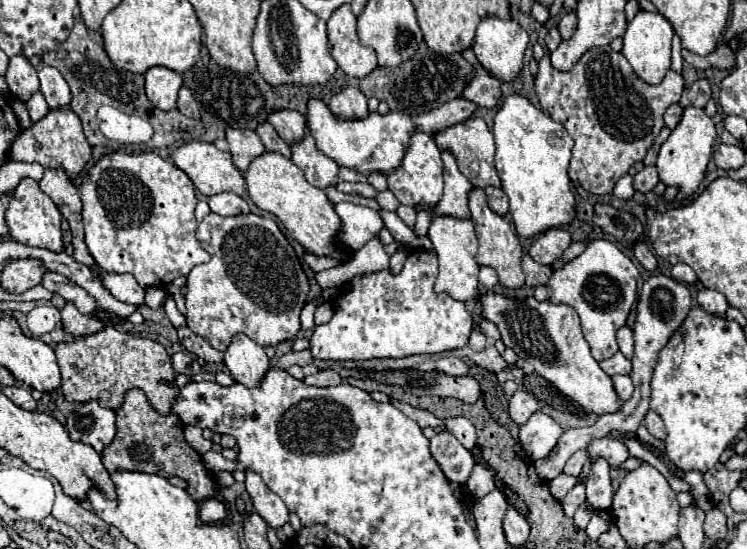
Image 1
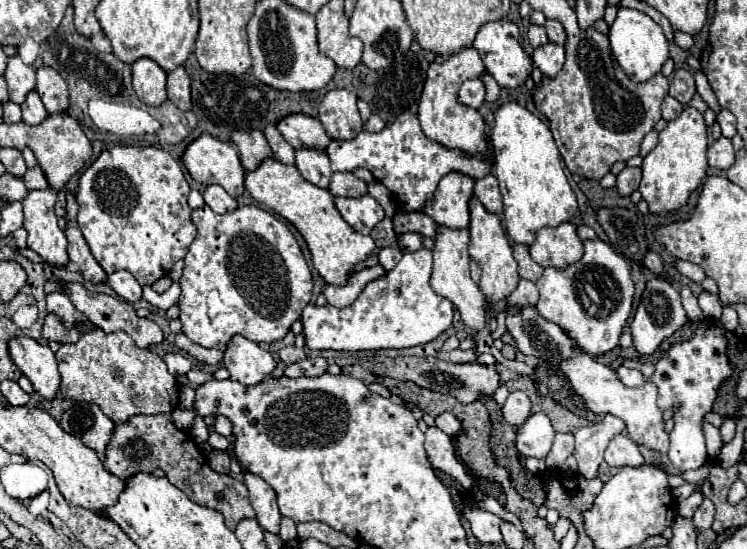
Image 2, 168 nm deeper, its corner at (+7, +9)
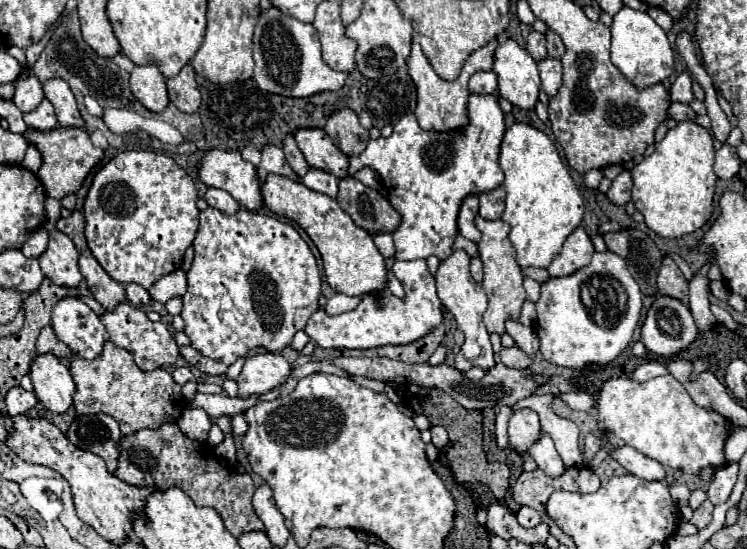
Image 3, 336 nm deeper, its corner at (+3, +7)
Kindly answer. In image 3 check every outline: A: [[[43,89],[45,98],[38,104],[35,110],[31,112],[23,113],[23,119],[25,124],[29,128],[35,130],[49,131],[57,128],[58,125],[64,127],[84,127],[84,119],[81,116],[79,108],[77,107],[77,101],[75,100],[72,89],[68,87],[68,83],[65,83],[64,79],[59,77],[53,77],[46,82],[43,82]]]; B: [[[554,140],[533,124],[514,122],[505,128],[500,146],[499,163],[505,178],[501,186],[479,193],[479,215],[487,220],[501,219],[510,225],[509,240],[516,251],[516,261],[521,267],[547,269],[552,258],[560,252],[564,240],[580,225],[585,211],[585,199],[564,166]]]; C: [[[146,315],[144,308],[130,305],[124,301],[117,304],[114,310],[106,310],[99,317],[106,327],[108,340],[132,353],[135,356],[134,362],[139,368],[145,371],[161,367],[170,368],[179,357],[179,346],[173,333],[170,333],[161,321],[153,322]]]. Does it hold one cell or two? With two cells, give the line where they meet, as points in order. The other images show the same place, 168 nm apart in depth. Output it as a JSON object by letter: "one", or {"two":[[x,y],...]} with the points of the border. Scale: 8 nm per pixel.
{"A":{"two":[[45,96],[54,110],[58,124]]},"B":{"two":[[501,185],[505,191],[504,209],[501,218]]},"C":"one"}

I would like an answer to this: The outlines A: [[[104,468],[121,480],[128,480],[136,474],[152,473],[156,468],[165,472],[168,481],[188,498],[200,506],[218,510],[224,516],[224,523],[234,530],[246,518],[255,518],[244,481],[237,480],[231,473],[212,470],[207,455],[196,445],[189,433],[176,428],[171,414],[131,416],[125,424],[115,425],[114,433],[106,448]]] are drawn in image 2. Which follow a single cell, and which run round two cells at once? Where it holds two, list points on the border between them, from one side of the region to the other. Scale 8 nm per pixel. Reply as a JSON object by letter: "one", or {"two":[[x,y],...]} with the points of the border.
{"A":"one"}

